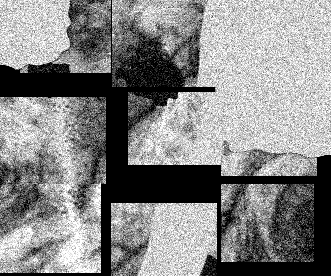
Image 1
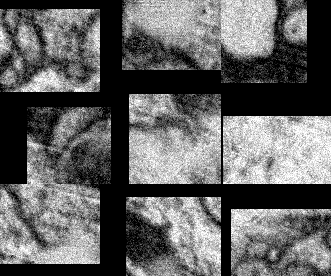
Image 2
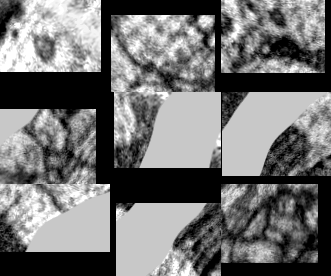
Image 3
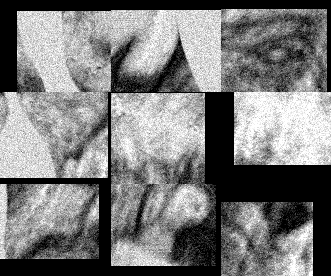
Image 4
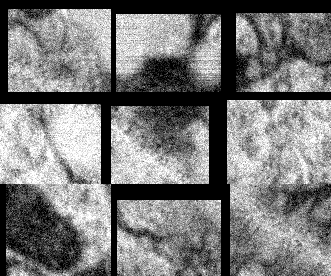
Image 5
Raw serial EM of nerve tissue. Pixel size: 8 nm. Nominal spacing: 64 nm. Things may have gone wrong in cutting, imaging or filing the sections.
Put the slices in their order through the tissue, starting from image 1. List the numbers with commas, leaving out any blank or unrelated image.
1, 3, 5, 4, 2

